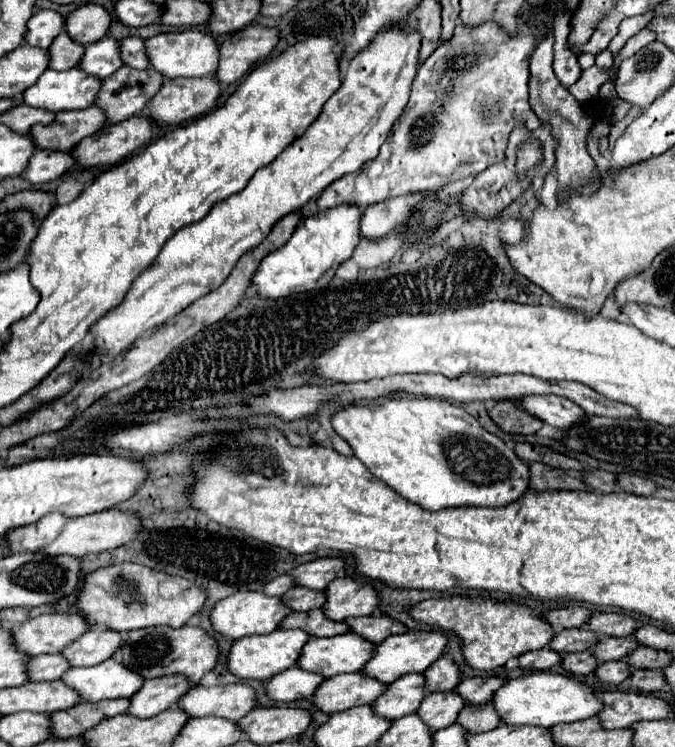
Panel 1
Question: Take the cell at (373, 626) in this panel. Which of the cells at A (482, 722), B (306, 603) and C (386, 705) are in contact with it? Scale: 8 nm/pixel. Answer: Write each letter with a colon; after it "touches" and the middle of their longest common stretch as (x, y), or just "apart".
A: apart
B: apart
C: apart

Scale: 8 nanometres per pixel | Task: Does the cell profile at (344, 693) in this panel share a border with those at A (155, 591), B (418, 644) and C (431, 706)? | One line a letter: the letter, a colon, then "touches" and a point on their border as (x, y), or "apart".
A: apart
B: touches (372, 677)
C: apart

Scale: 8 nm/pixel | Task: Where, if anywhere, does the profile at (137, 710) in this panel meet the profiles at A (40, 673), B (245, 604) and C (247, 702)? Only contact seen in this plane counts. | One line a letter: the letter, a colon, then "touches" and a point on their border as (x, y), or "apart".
A: apart
B: apart
C: touches (182, 695)

